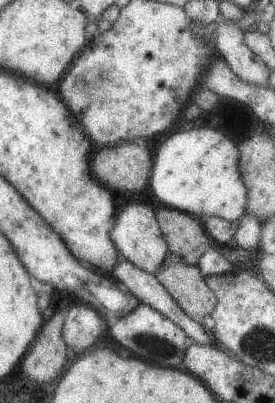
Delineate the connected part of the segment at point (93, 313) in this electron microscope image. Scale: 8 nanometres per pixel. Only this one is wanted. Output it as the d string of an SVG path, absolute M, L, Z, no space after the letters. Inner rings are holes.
M75 304L69 308L63 326L63 340L70 354L82 354L81 350L87 350L101 338L105 318L91 305Z

